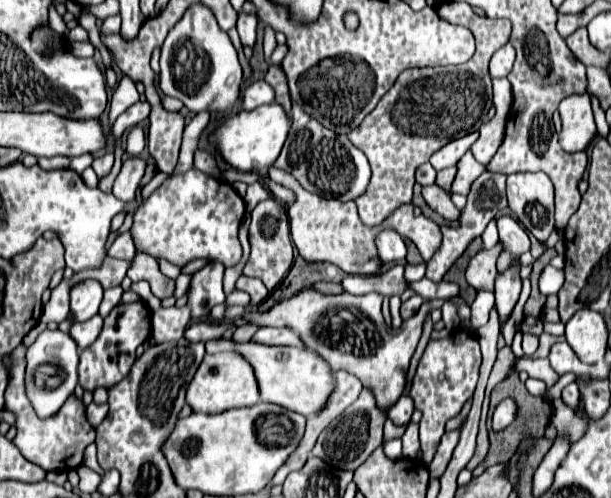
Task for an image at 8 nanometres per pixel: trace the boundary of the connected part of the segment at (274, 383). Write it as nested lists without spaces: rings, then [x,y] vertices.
[[[233,339],[210,340],[205,343],[206,353],[214,354],[219,351],[233,351],[241,353],[249,365],[253,365],[253,373],[257,377],[261,401],[265,403],[275,403],[281,405],[289,411],[301,413],[305,417],[319,413],[331,391],[335,389],[335,373],[331,367],[319,357],[317,353],[309,349],[297,349],[297,347],[271,347],[271,345],[261,345],[255,341],[245,341],[237,343]]]

